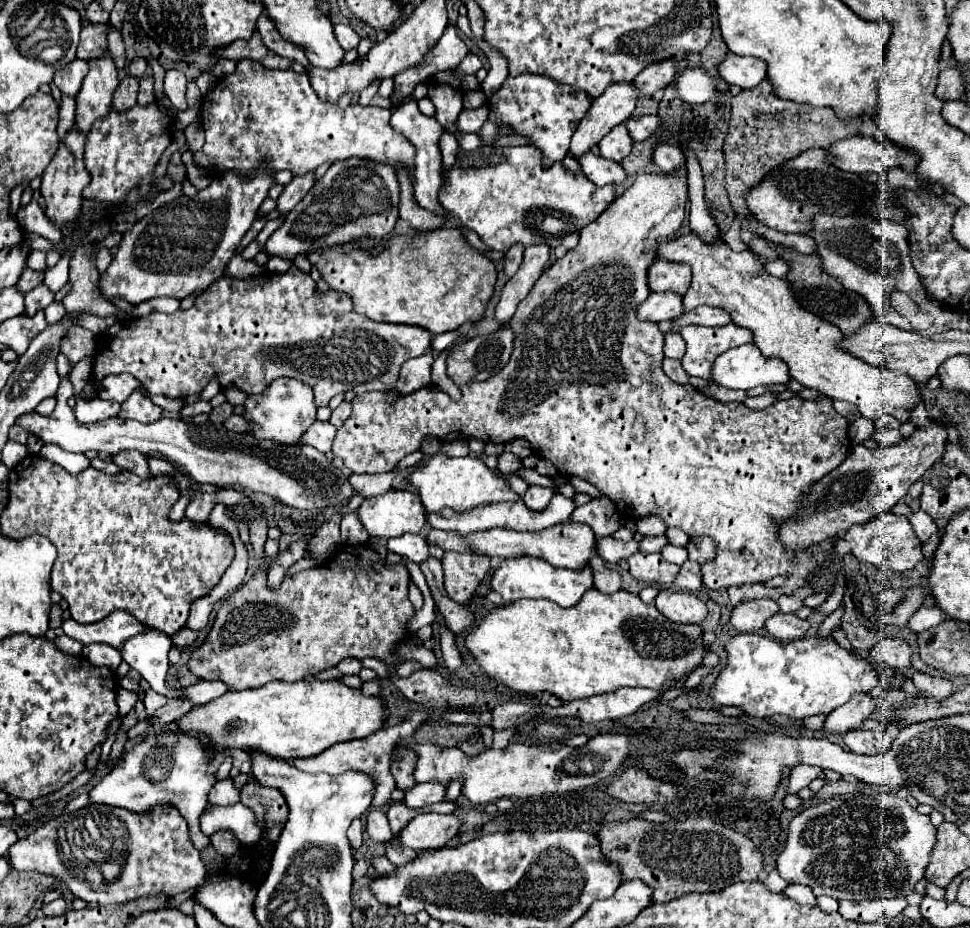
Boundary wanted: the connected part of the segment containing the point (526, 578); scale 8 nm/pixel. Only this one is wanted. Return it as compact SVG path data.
M510 557L500 563L500 567L492 575L492 589L502 595L504 603L512 603L518 599L548 599L558 603L560 607L572 607L580 601L580 597L592 587L592 569L586 567L582 571L556 569L550 563L538 557Z

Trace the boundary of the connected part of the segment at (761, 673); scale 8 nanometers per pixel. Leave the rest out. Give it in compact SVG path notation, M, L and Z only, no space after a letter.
M738 633L726 643L728 663L716 677L710 699L718 705L736 705L750 717L788 715L804 719L810 715L828 715L850 701L854 693L870 693L882 683L882 675L870 661L840 647L832 637L804 637L794 641L774 641L756 633Z

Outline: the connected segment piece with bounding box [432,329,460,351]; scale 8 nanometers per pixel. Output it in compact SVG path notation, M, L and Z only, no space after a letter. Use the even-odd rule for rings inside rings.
M456 329L456 331L450 331L450 333L440 333L440 335L434 337L434 341L432 341L432 349L444 351L444 349L448 349L458 337L460 337L460 331L458 331L458 329Z

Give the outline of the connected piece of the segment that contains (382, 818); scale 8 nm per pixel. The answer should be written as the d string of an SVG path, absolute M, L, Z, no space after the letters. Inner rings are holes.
M372 809L366 817L366 833L370 835L370 839L378 841L378 843L386 843L390 841L394 835L388 827L388 819L386 819L386 813L378 811L378 809Z

